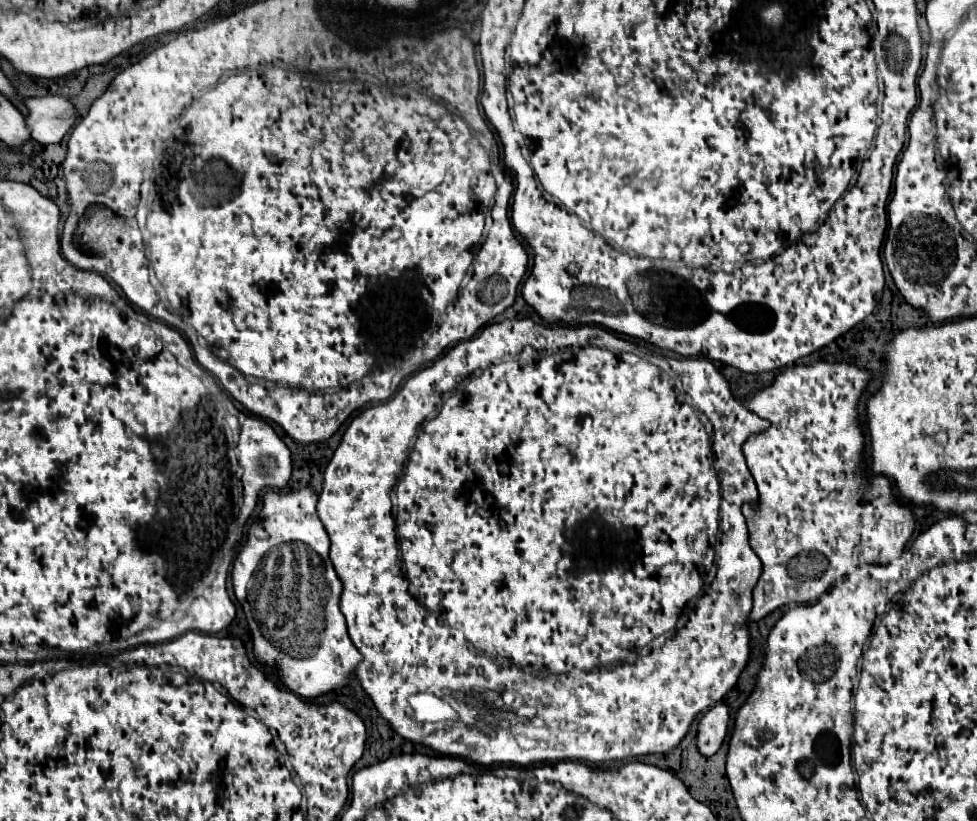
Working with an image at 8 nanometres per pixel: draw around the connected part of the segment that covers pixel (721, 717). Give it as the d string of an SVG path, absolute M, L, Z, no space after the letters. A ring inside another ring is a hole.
M718 703L712 707L698 723L698 749L702 755L714 755L730 727L730 707L726 703Z

